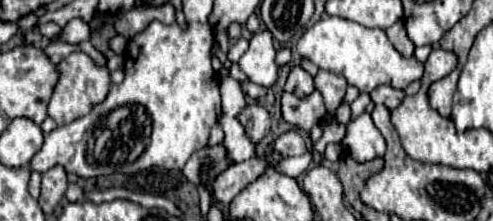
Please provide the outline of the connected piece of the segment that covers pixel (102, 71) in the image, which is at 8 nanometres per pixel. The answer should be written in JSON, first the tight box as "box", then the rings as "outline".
{"box":[48,52,110,126],"outline":[[[80,52],[70,54],[58,66],[60,66],[60,80],[58,80],[58,86],[54,88],[54,94],[48,106],[48,116],[58,126],[62,126],[62,124],[70,124],[76,118],[90,114],[90,110],[106,98],[110,90],[110,72],[106,66],[94,64],[90,56],[80,54]]]}

